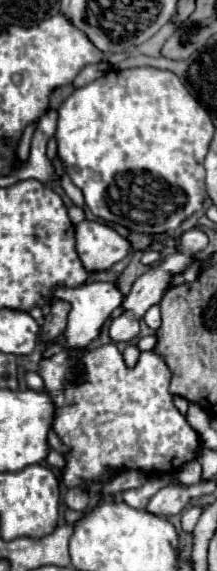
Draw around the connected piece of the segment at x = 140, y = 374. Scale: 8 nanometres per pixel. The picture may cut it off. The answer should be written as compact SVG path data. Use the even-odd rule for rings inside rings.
M107 344L87 352L79 358L79 362L85 364L85 372L73 376L69 352L61 350L51 358L41 358L37 370L37 374L45 382L45 388L51 392L57 404L57 418L53 430L67 446L71 446L71 454L67 456L67 466L63 470L63 482L67 488L85 488L97 480L107 480L109 472L145 470L149 474L175 474L185 462L197 458L201 450L201 438L173 404L173 394L169 392L171 372L161 354L143 352L137 366L127 368L117 346Z

